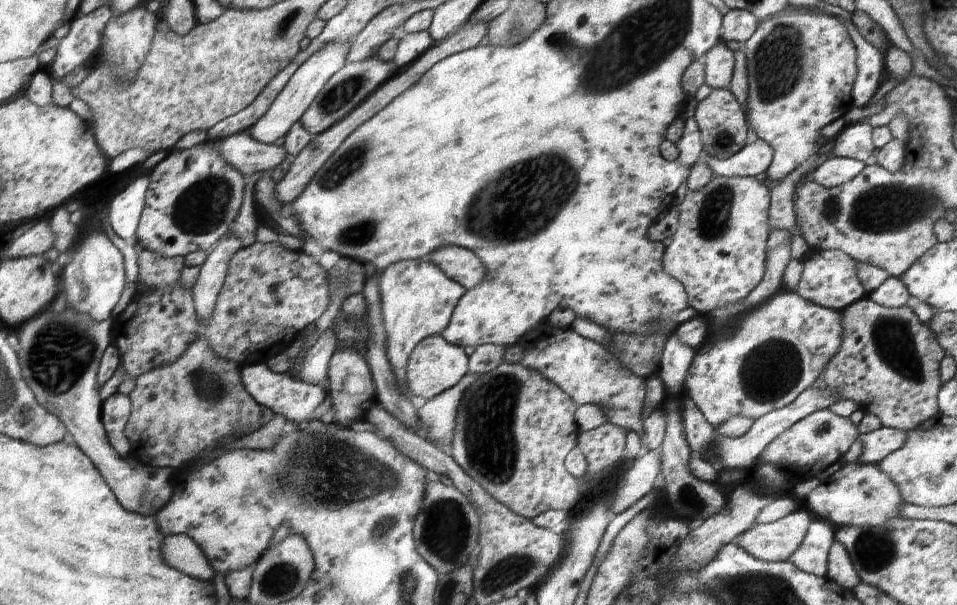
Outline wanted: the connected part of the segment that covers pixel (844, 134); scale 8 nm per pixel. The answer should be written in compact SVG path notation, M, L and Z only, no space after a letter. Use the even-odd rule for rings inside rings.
M852 123L846 126L833 140L832 156L847 157L864 162L875 150L872 143L874 128L867 123Z

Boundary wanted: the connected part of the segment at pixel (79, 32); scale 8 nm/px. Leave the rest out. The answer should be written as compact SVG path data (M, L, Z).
M108 4L85 16L74 16L70 30L62 40L55 42L56 59L53 61L52 79L60 80L67 74L76 73L87 58L100 52L102 34L114 12Z

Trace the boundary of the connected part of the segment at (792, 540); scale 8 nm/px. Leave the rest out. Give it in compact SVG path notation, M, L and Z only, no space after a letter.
M799 509L772 523L758 524L737 538L736 544L759 560L784 562L804 542L812 524L809 510Z

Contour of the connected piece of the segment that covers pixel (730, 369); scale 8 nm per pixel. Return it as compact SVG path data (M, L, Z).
M781 288L772 298L764 300L764 302L752 308L752 310L740 314L731 324L726 324L726 326L716 333L714 337L711 337L705 350L700 352L700 354L695 354L690 364L690 368L688 368L686 372L684 384L682 384L683 394L688 396L694 404L698 406L698 409L700 409L709 420L709 424L714 426L715 430L721 427L721 425L726 423L729 419L734 419L734 416L748 416L748 418L752 418L752 420L756 421L775 409L780 409L786 407L788 404L792 404L803 391L813 387L813 384L821 378L822 372L826 370L826 364L830 364L830 360L834 358L834 354L838 352L838 348L842 348L842 338L844 338L842 332L846 332L845 325L842 324L842 311L825 308L824 306L815 304L813 301L807 300L804 296L801 296L796 290Z

